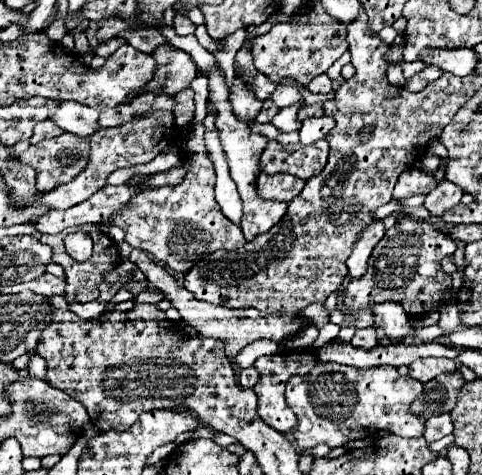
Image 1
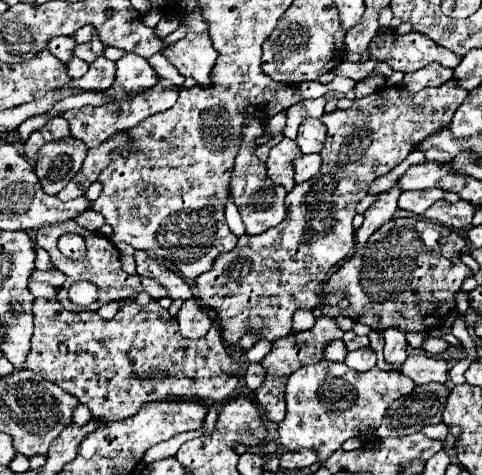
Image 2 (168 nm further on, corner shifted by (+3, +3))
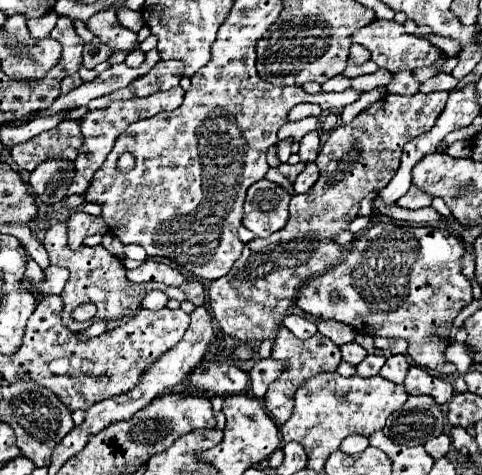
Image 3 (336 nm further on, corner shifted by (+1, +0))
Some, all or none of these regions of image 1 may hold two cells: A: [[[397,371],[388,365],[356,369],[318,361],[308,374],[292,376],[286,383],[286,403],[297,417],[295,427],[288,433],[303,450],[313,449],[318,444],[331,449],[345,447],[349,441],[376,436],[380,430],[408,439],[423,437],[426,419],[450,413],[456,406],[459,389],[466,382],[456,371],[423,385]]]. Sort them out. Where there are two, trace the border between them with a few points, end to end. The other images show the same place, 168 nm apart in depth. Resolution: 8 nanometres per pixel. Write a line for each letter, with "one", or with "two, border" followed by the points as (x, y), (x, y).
A: two, border (423, 385), (408, 409), (426, 418)

